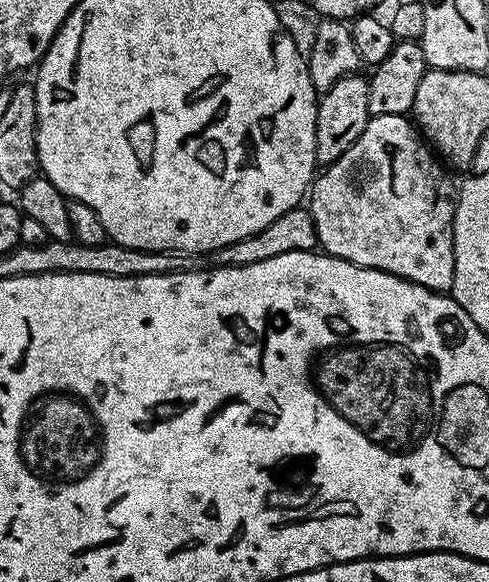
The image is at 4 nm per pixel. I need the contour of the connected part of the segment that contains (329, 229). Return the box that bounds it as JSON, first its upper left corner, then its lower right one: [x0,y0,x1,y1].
[308,114,456,293]

